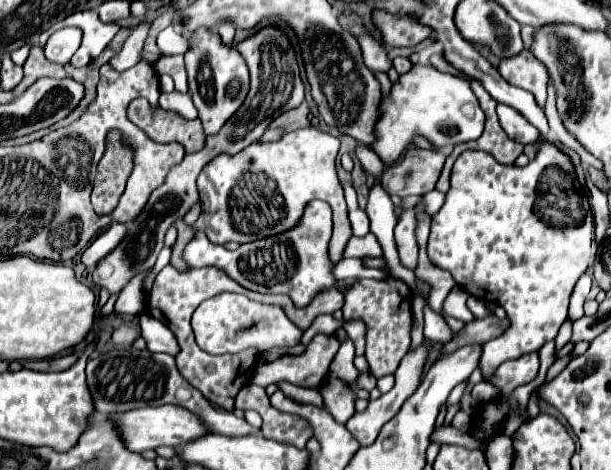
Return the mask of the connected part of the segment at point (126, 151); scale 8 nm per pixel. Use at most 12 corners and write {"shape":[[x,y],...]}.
{"shape":[[121,133],[107,136],[91,202],[111,214],[133,168],[133,149]]}

